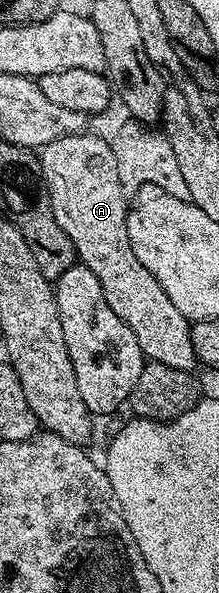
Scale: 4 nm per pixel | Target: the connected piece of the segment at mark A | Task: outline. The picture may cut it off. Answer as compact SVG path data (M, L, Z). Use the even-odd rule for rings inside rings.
M90 134L65 135L41 148L42 172L52 201L52 213L60 229L68 233L78 254L77 262L96 273L96 281L100 281L100 289L104 289L104 301L112 305L112 313L116 313L116 317L120 317L120 321L124 321L124 325L136 333L136 341L140 341L143 356L152 363L172 365L172 369L193 372L196 360L190 336L191 320L186 319L184 313L176 309L176 305L172 305L168 293L160 289L160 281L156 281L156 277L152 277L152 273L140 265L136 253L132 253L126 220L128 191L120 181L120 169L116 165L114 150L110 148L109 138L101 139L98 135Z

